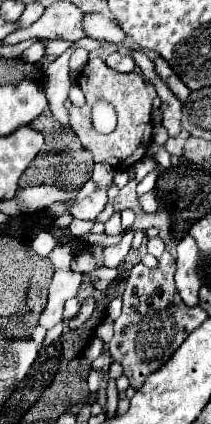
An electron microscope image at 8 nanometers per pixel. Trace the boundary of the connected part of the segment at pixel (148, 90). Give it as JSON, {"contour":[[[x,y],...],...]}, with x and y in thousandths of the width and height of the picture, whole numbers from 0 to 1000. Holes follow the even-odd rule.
{"contour":[[[431,137],[403,160],[384,165],[365,198],[384,203],[393,222],[403,222],[403,250],[393,255],[336,255],[336,297],[355,307],[355,316],[374,321],[393,349],[412,349],[441,363],[450,382],[507,382],[526,387],[545,401],[602,401],[611,392],[630,392],[640,382],[659,382],[659,373],[687,368],[706,340],[716,340],[716,241],[735,236],[735,208],[659,175],[659,170],[611,170],[611,175],[573,175],[526,165],[479,137]],[[498,236],[517,241],[545,264],[555,264],[555,297],[526,316],[479,316],[441,302],[431,288],[431,255],[450,241]]]}

